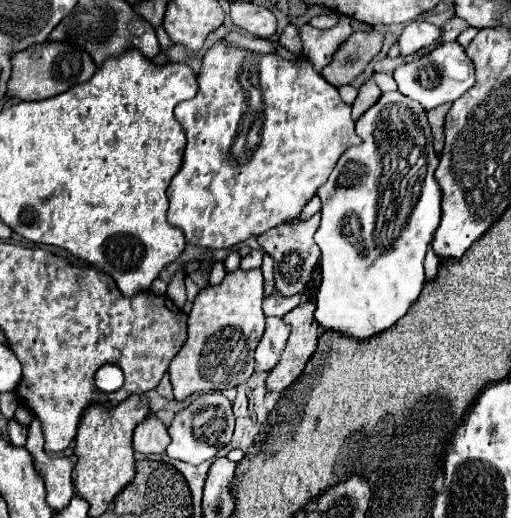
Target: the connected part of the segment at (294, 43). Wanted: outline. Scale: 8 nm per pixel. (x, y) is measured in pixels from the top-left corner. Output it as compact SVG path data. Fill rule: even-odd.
M288 24L288 26L284 28L284 32L280 34L280 44L282 44L286 50L290 50L290 52L296 52L296 54L302 52L302 42L300 42L300 38L298 38L298 30L296 30L294 24Z

